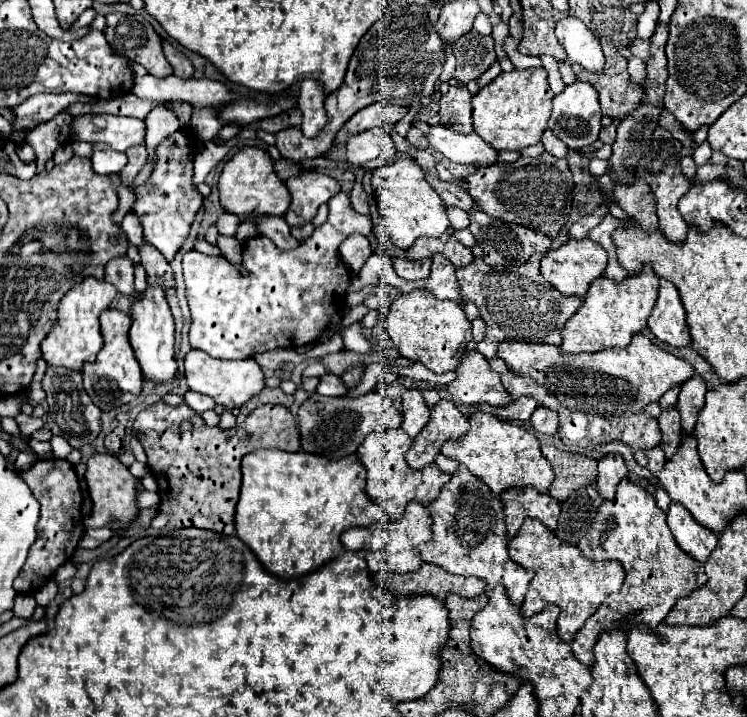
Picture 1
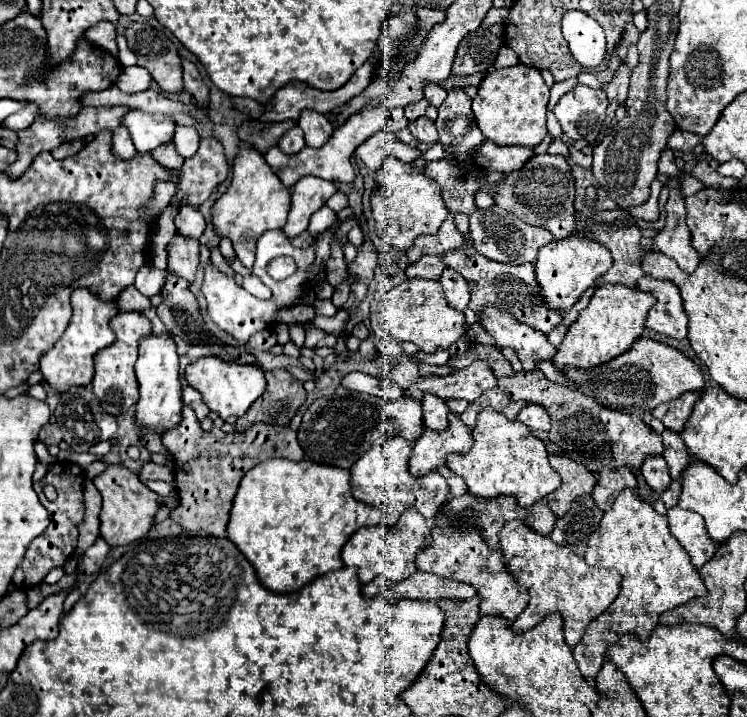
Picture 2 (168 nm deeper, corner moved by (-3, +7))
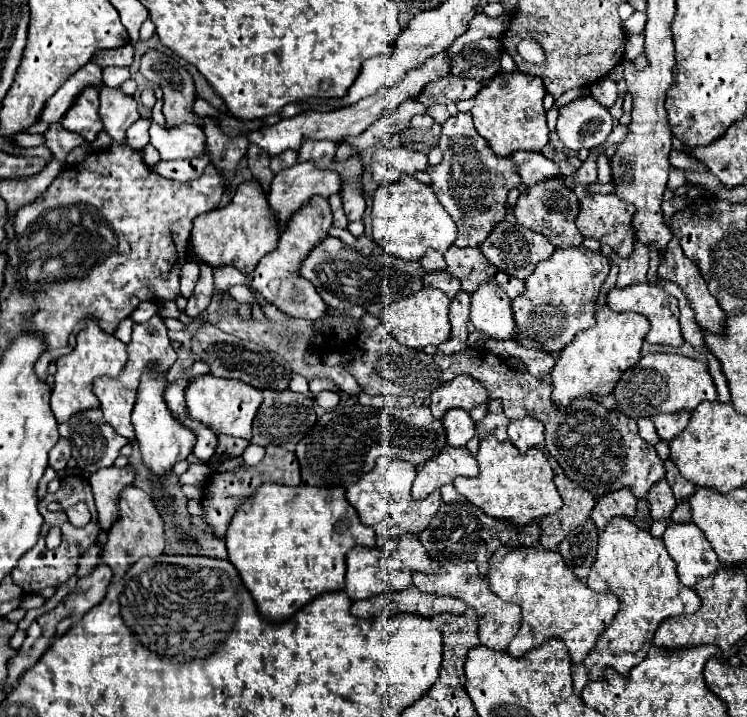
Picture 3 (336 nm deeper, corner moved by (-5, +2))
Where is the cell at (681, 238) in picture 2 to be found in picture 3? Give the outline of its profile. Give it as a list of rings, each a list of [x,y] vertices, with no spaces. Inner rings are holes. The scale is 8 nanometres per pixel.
[[[674,237],[664,253],[664,261],[658,267],[658,275],[666,281],[674,281],[690,301],[690,307],[696,313],[696,323],[710,333],[722,335],[726,325],[726,313],[720,309],[718,301],[708,293],[700,271],[688,257],[682,253],[678,239]]]

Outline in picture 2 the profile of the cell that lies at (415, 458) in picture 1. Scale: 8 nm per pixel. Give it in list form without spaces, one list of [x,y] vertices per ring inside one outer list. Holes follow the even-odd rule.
[[[456,412],[448,416],[448,428],[444,432],[424,432],[410,454],[410,474],[424,476],[430,470],[444,466],[446,456],[452,452],[468,452],[472,446],[472,434]]]

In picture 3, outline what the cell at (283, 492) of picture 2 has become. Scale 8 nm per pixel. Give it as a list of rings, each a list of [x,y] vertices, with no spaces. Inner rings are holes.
[[[266,483],[262,485],[234,515],[228,533],[226,547],[228,559],[238,569],[242,583],[250,591],[258,613],[266,621],[288,621],[298,609],[322,593],[344,591],[344,557],[354,547],[376,547],[376,531],[360,523],[356,509],[346,501],[344,487],[288,487]]]

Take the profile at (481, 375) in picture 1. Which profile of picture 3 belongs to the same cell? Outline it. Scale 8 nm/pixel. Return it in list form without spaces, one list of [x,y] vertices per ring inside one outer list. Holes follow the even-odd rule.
[[[458,375],[450,383],[436,389],[430,397],[430,409],[436,419],[442,419],[448,409],[464,409],[470,411],[472,407],[486,403],[488,395],[486,389],[468,375]]]

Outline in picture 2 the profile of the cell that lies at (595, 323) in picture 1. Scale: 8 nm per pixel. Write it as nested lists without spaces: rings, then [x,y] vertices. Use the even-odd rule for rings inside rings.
[[[622,284],[596,286],[588,306],[580,312],[576,322],[570,324],[552,362],[556,364],[556,368],[564,368],[564,366],[590,368],[620,356],[632,346],[636,338],[642,336],[648,308],[652,304],[654,304],[654,294],[644,292],[640,288],[630,288]]]

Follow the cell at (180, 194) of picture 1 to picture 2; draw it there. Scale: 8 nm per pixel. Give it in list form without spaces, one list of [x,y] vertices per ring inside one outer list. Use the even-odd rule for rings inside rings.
[[[174,234],[172,242],[166,246],[168,268],[192,284],[198,266],[198,250],[200,250],[200,242],[196,238]]]

